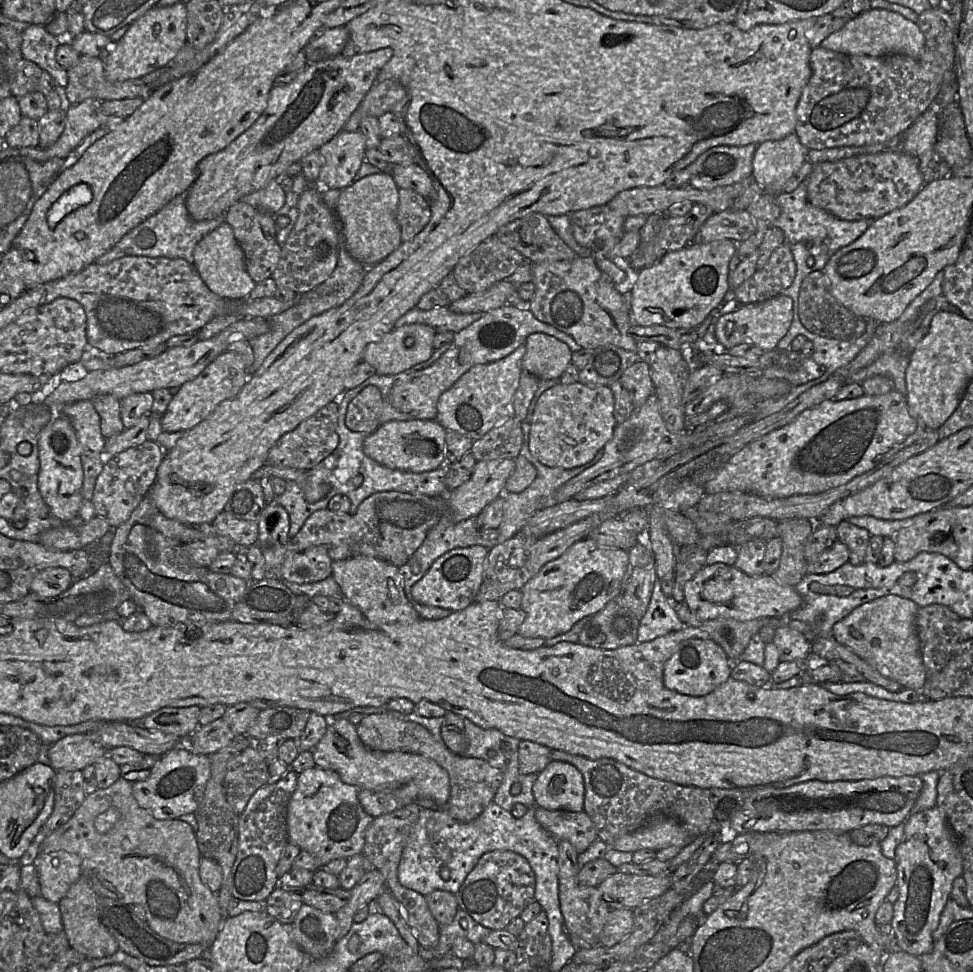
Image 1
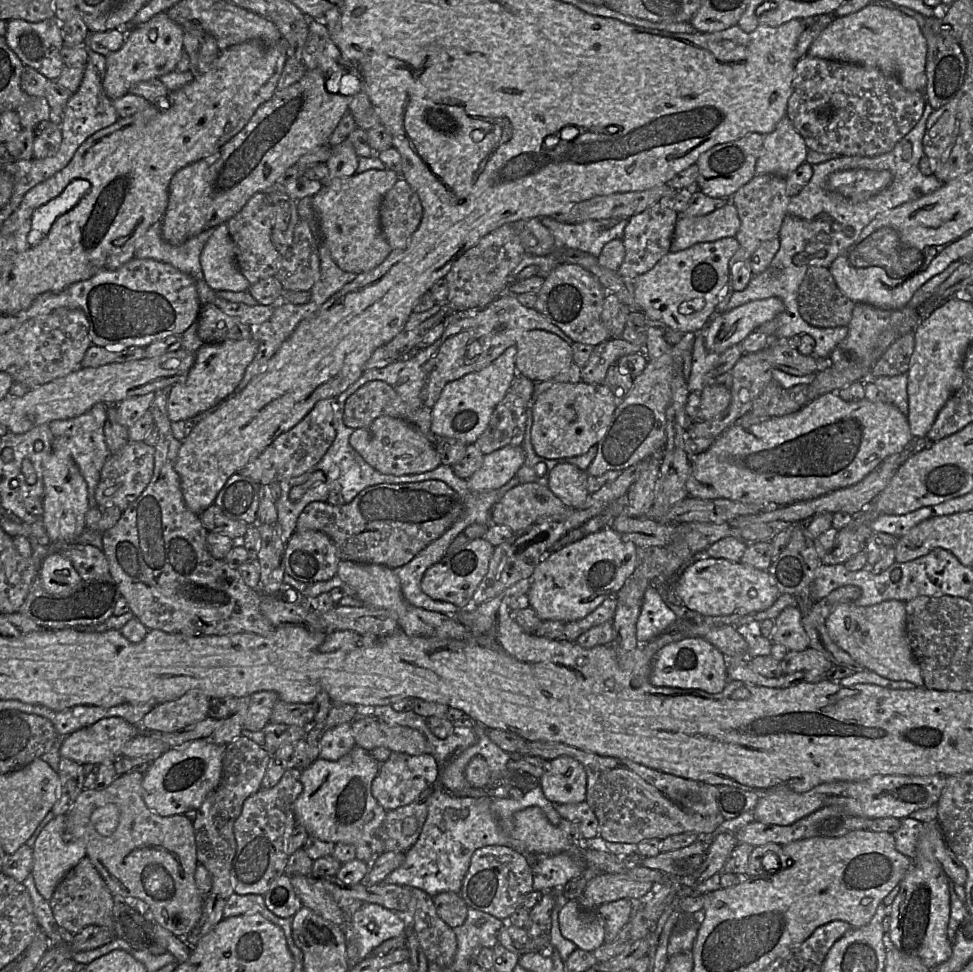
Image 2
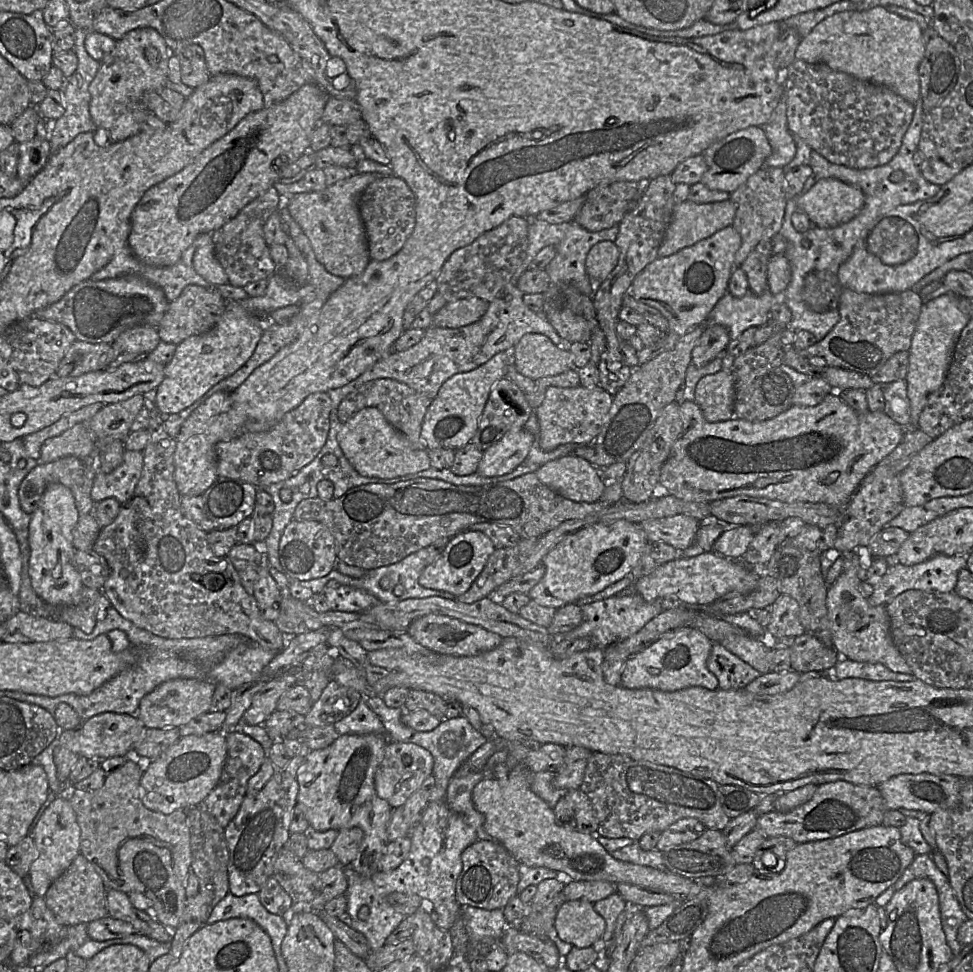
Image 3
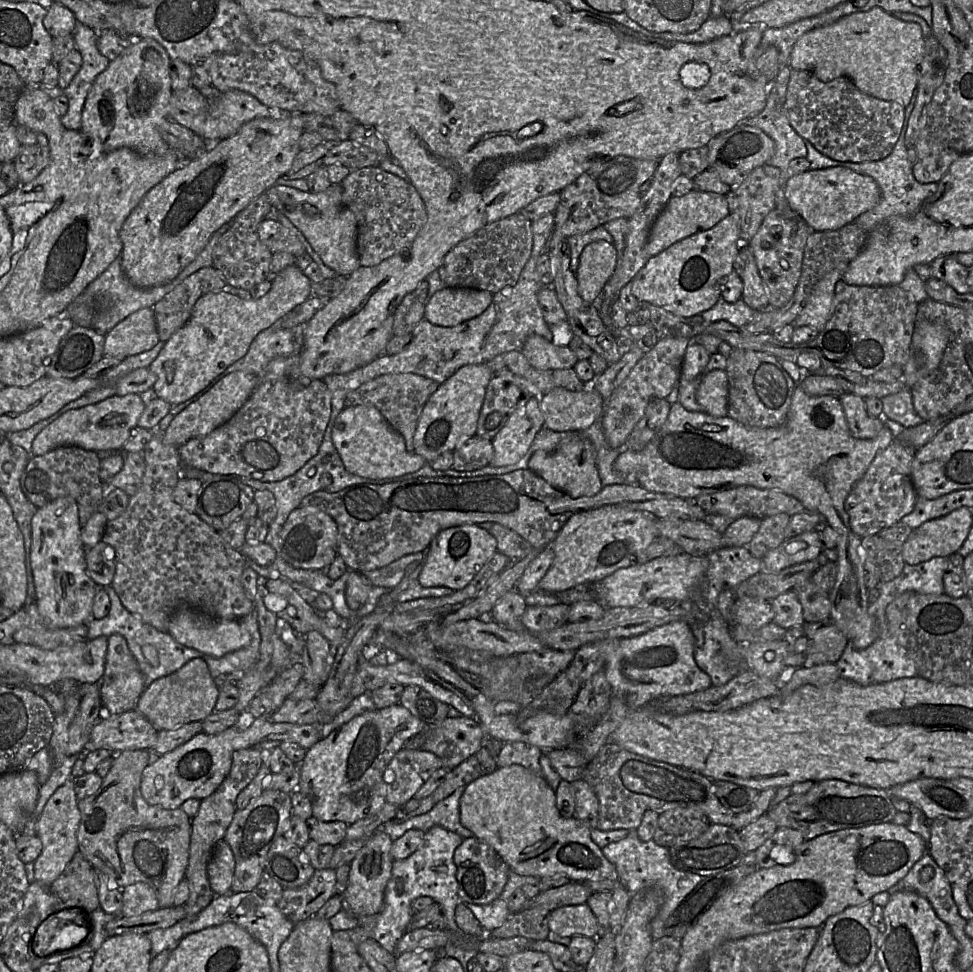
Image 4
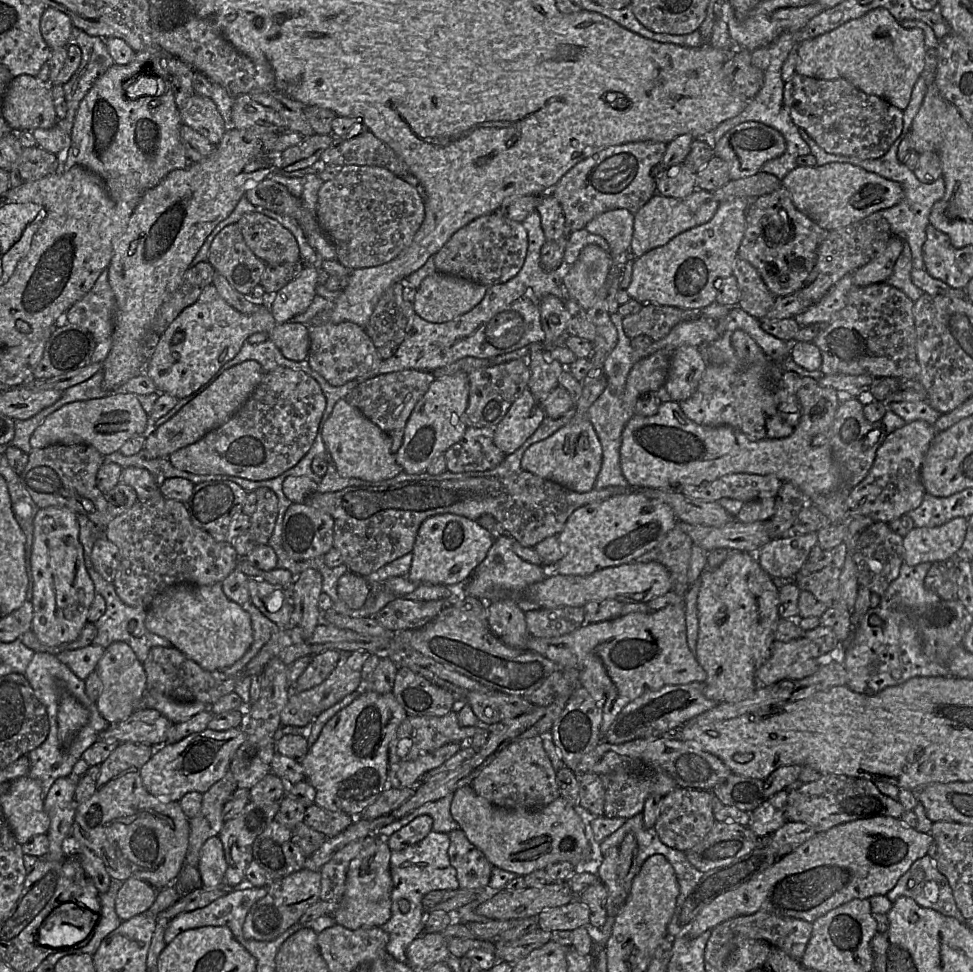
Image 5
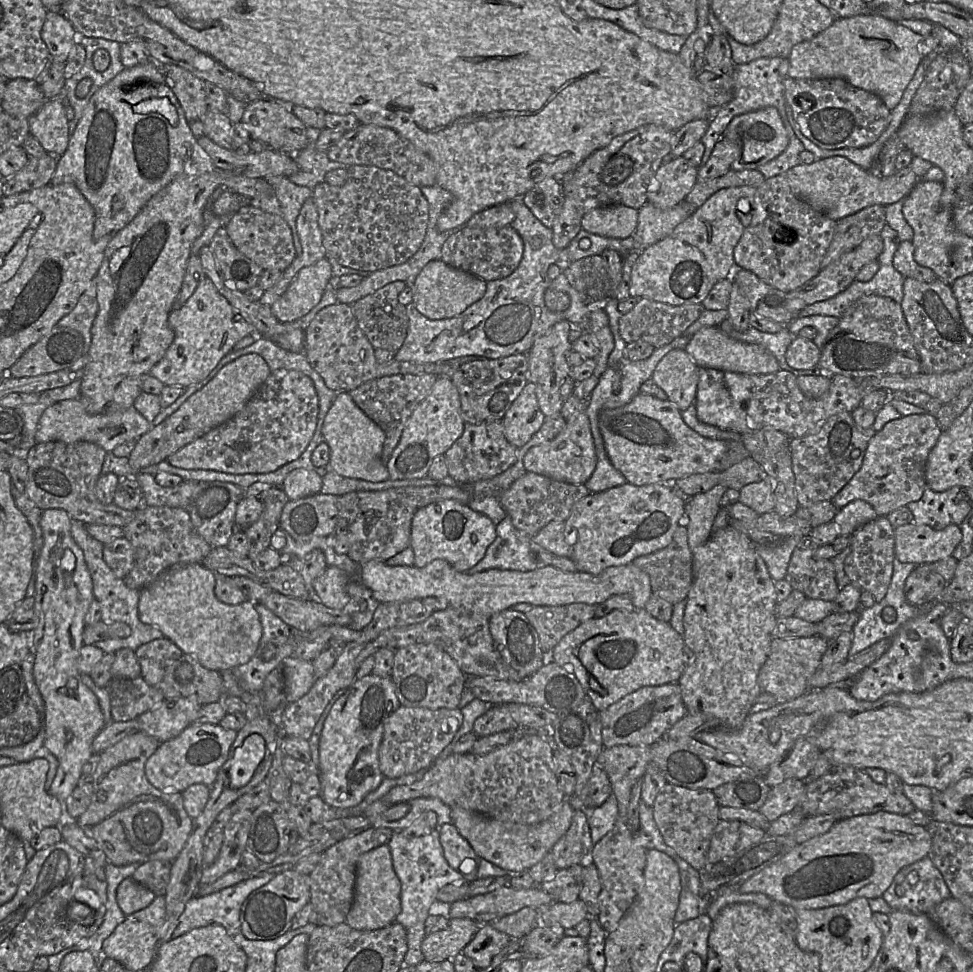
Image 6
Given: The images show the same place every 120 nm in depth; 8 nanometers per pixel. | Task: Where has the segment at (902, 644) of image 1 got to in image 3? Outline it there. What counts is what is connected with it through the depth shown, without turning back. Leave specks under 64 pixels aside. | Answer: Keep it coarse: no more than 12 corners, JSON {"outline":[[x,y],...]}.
{"outline":[[852,551],[825,598],[838,661],[912,674],[893,643],[886,606],[859,590]]}

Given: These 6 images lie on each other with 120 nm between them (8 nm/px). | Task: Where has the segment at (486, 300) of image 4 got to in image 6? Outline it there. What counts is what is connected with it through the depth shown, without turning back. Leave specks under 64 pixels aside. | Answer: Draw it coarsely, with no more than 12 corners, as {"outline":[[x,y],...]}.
{"outline":[[428,262],[411,286],[413,304],[432,320],[461,314],[486,283]]}

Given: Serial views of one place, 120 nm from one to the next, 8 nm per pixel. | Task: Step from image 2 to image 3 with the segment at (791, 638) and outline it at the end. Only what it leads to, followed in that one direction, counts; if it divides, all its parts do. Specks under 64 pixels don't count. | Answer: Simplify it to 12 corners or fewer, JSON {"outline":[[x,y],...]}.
{"outline":[[780,594],[768,610],[766,634],[795,638],[806,632],[798,603]]}

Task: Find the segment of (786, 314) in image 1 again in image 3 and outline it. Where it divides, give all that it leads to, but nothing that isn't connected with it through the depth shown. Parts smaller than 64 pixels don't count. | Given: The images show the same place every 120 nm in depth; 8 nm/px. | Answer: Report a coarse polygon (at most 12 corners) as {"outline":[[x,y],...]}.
{"outline":[[708,325],[691,352],[703,367],[723,353],[728,330]]}

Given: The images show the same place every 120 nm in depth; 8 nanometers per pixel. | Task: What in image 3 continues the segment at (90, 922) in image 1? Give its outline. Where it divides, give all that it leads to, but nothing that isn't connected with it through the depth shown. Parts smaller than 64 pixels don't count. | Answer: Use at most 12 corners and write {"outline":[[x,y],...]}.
{"outline":[[78,854],[44,898],[59,924],[109,916],[107,890]]}

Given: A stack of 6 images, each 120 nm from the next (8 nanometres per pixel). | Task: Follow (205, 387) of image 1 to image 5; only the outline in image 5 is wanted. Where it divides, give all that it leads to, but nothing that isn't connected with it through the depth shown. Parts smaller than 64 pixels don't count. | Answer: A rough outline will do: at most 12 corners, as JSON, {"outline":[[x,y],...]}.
{"outline":[[213,284],[159,336],[144,373],[180,400],[247,339],[307,359],[310,324],[247,315]]}

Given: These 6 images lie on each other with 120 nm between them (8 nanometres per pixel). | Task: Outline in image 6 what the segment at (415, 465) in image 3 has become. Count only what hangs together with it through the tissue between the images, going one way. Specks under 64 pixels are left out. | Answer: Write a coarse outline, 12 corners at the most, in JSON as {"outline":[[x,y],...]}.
{"outline":[[349,392],[336,397],[322,433],[329,470],[389,480],[385,432]]}

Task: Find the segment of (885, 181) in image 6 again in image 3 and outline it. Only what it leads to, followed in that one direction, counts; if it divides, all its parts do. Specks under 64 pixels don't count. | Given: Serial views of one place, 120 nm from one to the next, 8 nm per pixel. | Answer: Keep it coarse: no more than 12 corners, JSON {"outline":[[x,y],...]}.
{"outline":[[823,178],[794,198],[812,226],[853,219],[865,196]]}

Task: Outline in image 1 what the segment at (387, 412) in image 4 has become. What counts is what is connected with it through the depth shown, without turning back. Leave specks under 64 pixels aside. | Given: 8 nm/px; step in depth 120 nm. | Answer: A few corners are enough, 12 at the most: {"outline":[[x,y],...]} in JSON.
{"outline":[[368,385],[349,403],[346,426],[370,434],[380,425],[383,398]]}

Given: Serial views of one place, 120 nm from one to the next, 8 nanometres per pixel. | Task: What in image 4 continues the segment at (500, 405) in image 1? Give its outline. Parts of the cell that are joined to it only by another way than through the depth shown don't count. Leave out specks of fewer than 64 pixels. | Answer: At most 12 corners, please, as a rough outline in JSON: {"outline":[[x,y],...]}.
{"outline":[[459,368],[429,397],[414,452],[430,463],[476,435],[492,373]]}

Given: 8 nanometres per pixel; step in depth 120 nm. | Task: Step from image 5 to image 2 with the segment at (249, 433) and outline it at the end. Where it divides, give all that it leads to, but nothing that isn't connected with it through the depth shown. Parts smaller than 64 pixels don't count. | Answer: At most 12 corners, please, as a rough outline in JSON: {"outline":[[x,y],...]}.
{"outline":[[319,400],[237,474],[268,485],[305,473],[335,439]]}

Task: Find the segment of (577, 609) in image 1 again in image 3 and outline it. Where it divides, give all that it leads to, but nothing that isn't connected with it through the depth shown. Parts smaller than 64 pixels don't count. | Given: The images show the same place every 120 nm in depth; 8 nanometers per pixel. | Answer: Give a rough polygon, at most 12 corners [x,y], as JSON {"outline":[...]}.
{"outline":[[619,520],[566,536],[527,594],[558,610],[630,576],[648,542]]}

